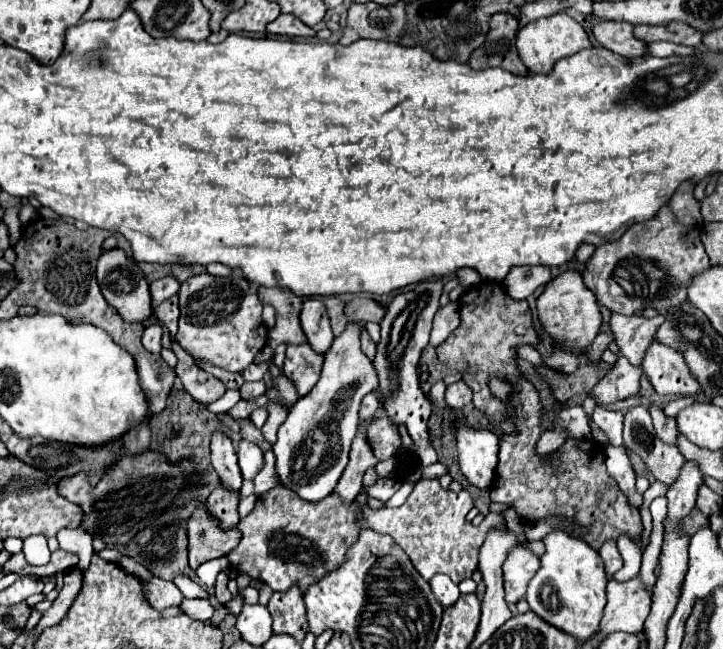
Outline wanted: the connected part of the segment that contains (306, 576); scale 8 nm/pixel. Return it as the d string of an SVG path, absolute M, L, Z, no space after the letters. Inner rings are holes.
M282 485L258 495L254 509L240 519L238 527L242 541L236 549L226 553L228 563L240 573L268 583L272 591L286 591L292 583L298 583L302 593L310 583L344 561L346 549L354 543L358 533L354 503L342 505L336 495L310 503Z

